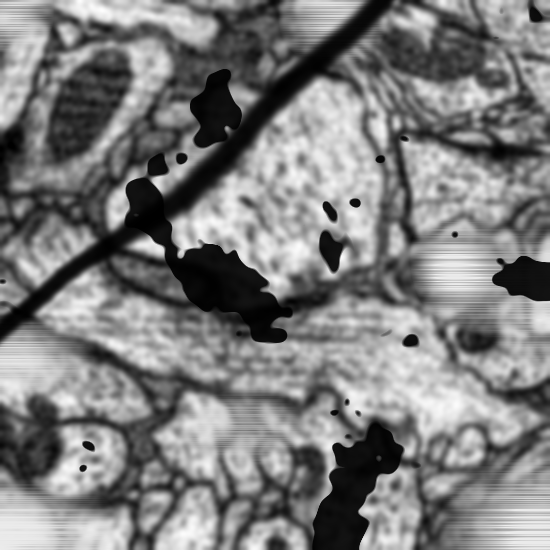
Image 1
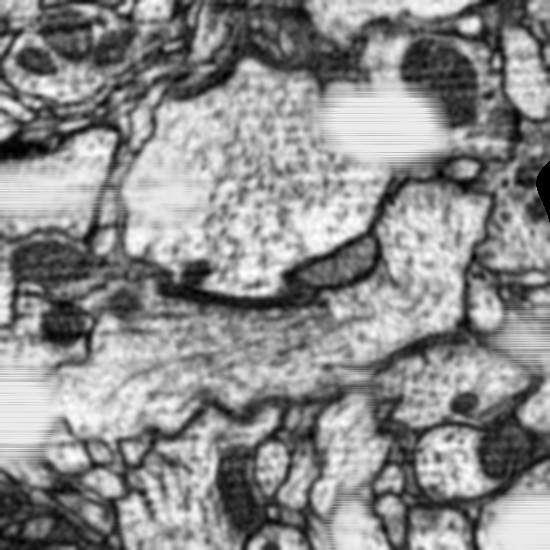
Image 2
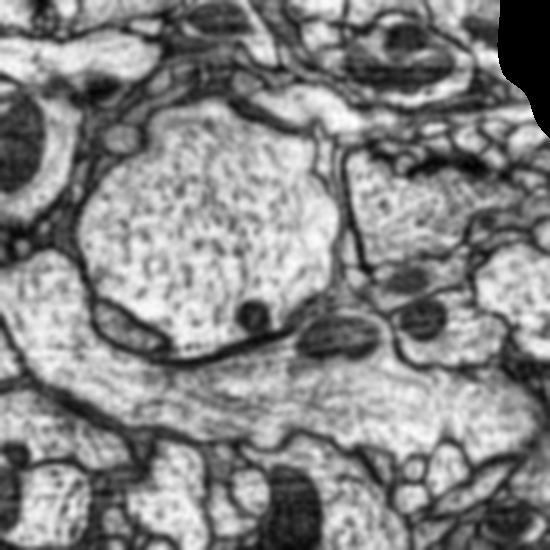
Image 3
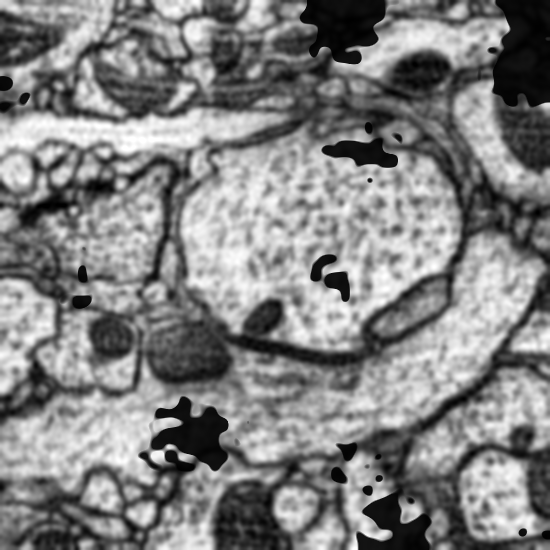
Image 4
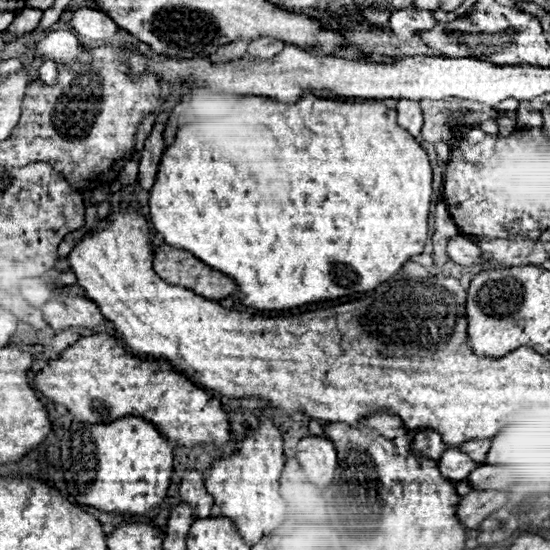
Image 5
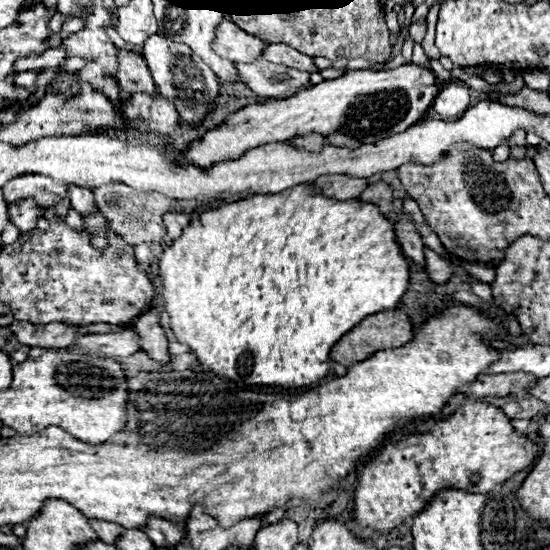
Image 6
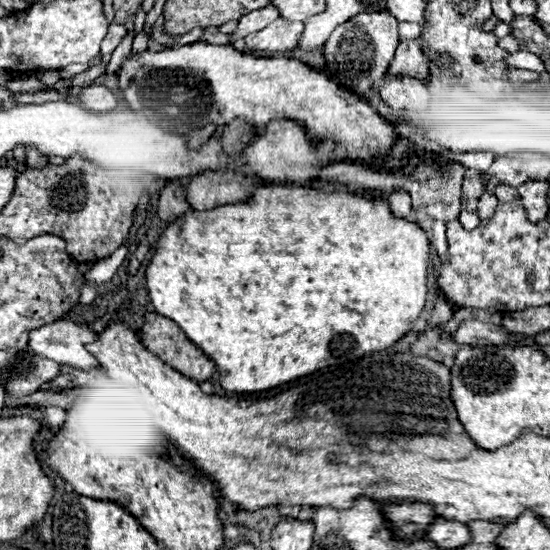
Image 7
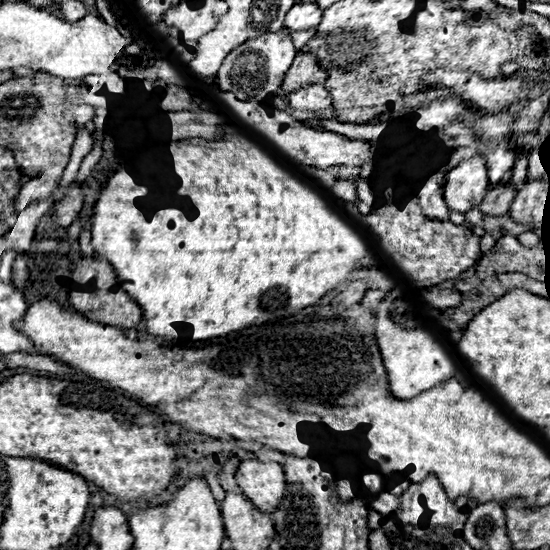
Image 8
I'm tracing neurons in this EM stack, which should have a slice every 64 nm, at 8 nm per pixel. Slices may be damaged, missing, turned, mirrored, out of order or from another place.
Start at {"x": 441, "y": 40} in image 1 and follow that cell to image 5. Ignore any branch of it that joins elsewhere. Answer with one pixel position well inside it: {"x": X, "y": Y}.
{"x": 494, "y": 34}

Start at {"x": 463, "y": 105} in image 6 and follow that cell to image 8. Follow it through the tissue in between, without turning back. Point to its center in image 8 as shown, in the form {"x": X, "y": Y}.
{"x": 70, "y": 11}

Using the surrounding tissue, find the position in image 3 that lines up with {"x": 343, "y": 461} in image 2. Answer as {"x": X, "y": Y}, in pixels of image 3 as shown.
{"x": 170, "y": 494}

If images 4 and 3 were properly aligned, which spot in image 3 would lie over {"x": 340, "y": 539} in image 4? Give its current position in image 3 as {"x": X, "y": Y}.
{"x": 214, "y": 523}

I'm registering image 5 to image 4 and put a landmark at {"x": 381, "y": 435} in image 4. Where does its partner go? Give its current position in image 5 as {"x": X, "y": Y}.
{"x": 240, "y": 387}

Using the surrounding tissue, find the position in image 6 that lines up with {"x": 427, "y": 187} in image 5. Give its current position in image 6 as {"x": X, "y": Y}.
{"x": 170, "y": 284}

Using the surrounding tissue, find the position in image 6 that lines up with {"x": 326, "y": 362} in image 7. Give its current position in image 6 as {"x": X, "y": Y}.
{"x": 252, "y": 383}

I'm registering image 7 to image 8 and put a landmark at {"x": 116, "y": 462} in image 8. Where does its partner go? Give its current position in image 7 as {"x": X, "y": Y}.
{"x": 182, "y": 533}

